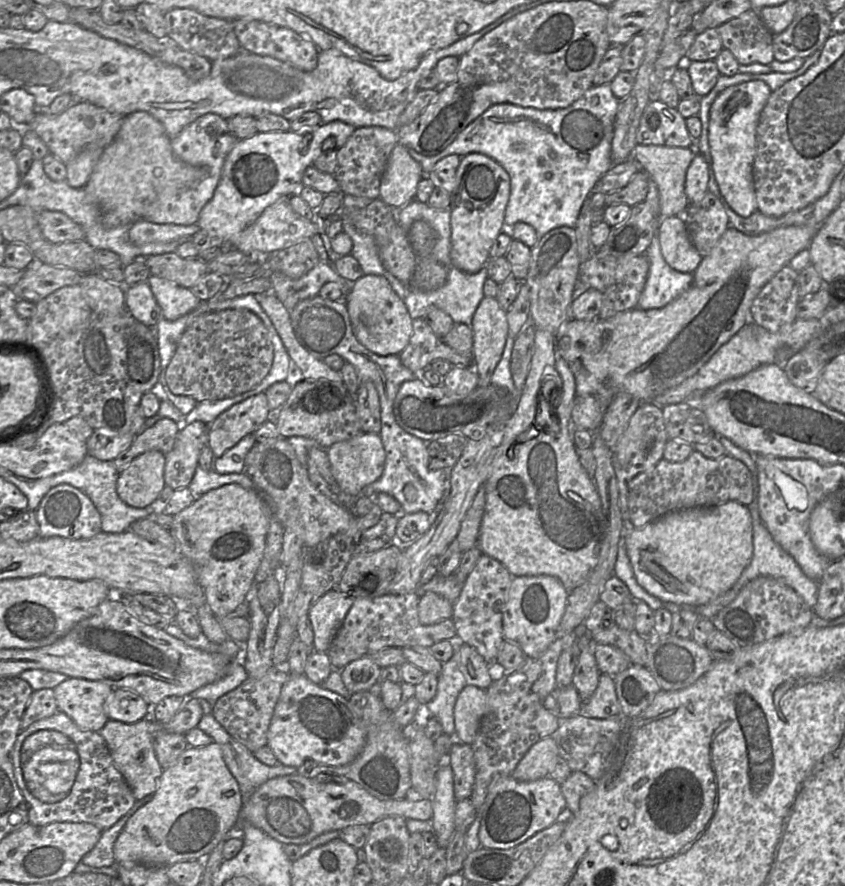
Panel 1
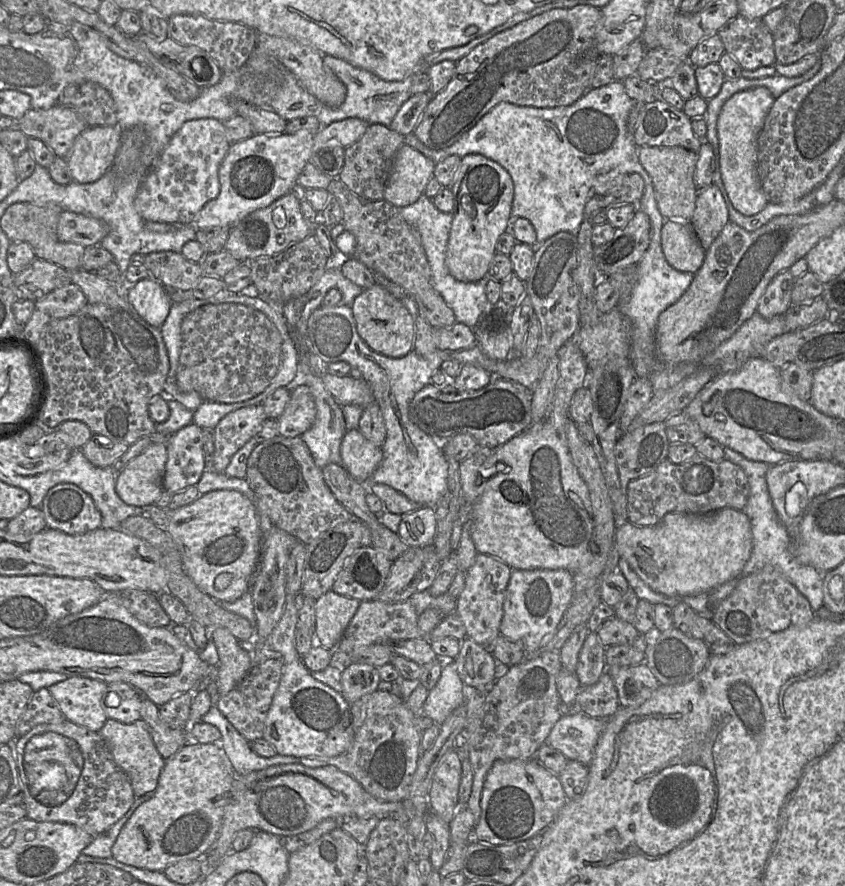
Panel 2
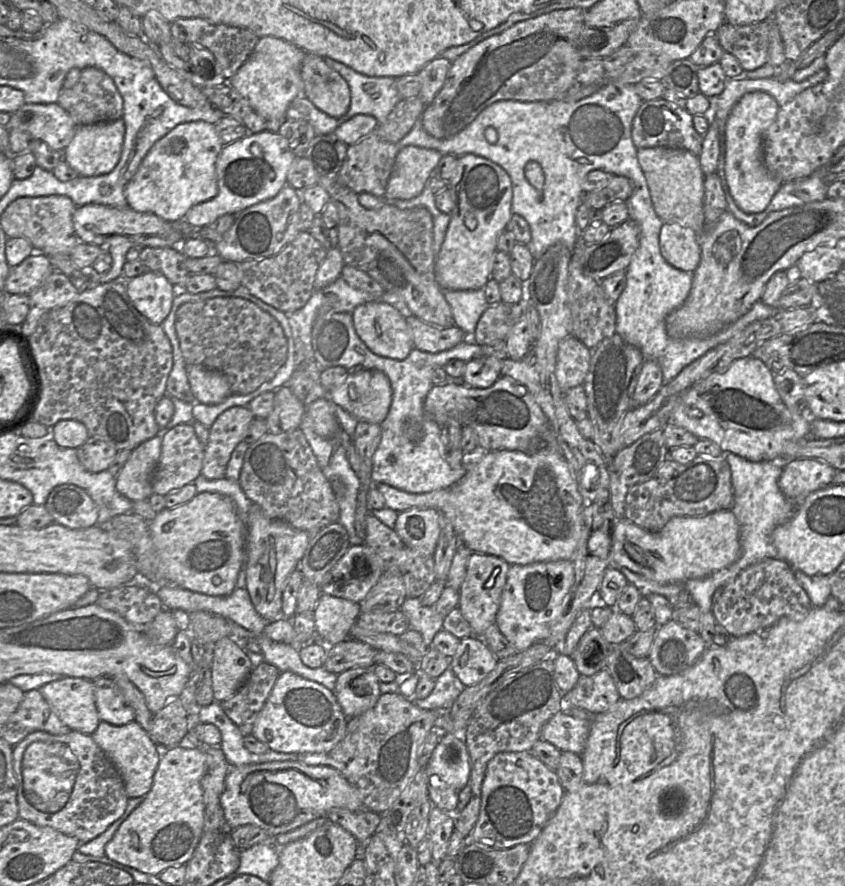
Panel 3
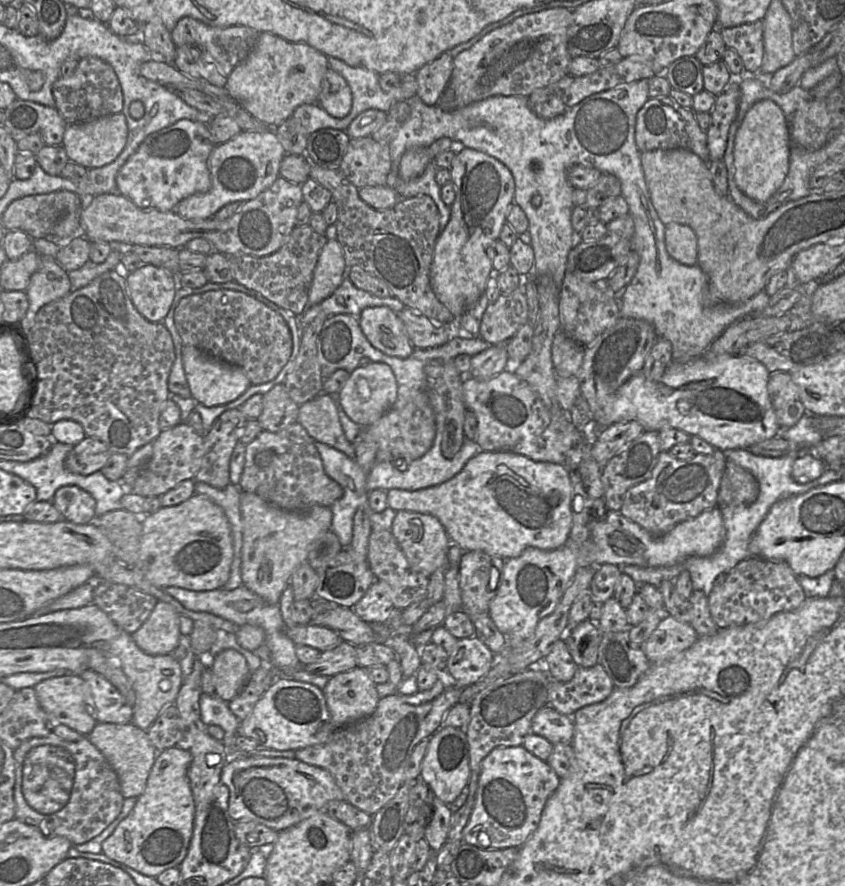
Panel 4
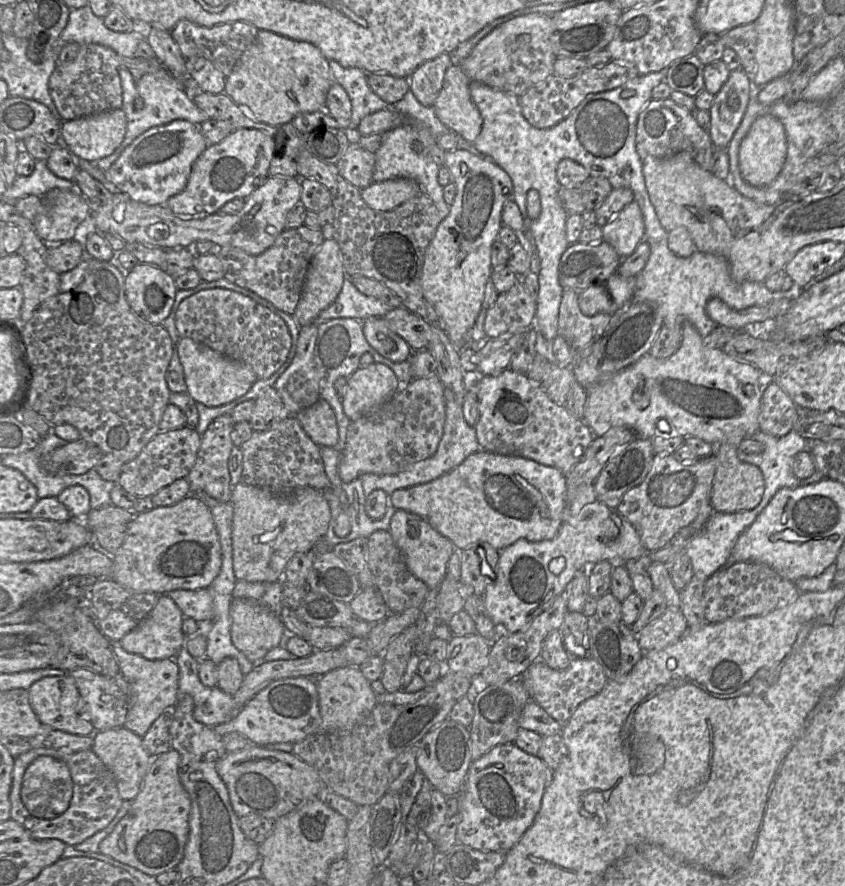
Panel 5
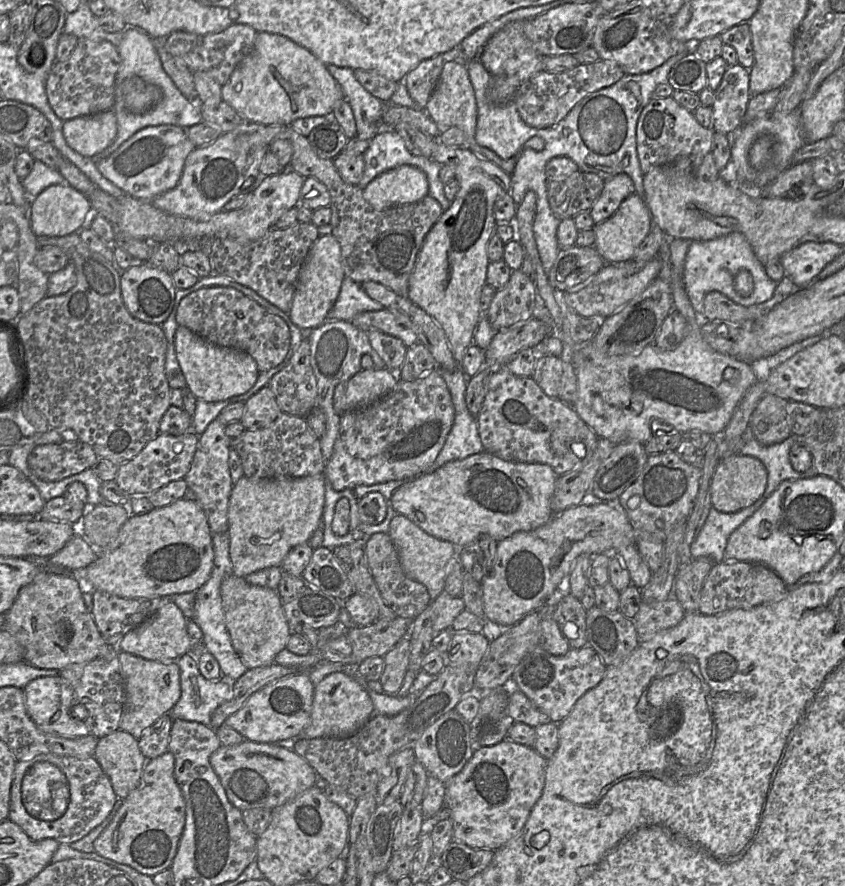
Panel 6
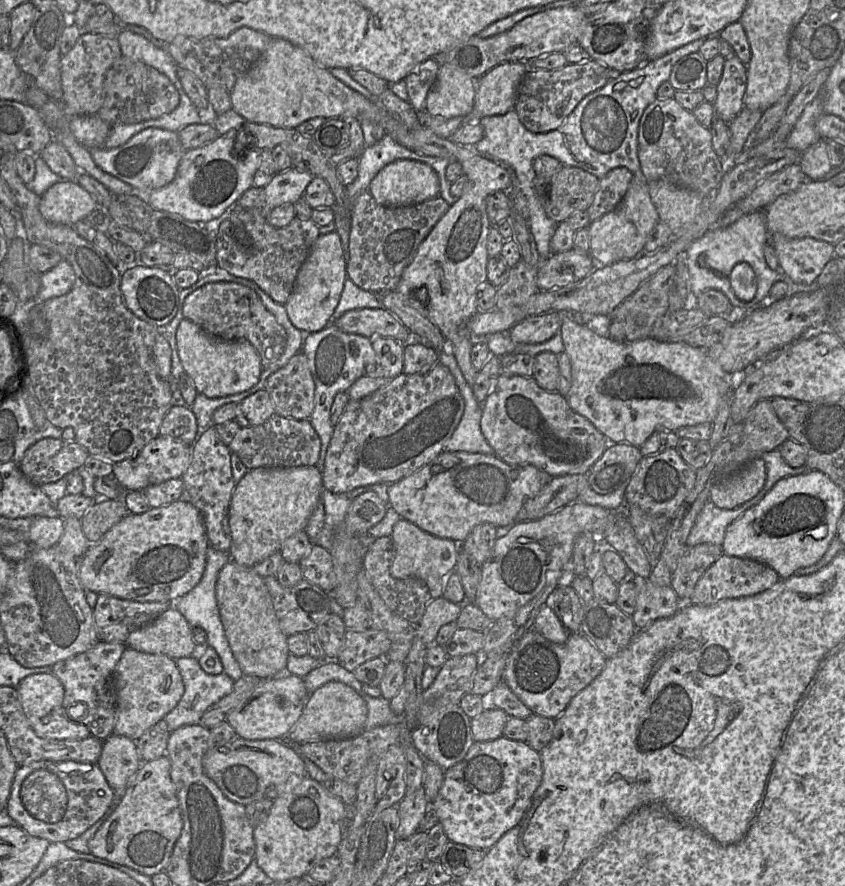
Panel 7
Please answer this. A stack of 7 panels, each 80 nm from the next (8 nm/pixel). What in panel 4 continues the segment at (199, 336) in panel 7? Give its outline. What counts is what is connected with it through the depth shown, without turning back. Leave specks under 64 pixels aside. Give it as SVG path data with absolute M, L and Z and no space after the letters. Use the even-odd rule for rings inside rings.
M182 344L182 362L192 397L204 406L227 404L238 398L251 385L241 367L213 357L194 346Z

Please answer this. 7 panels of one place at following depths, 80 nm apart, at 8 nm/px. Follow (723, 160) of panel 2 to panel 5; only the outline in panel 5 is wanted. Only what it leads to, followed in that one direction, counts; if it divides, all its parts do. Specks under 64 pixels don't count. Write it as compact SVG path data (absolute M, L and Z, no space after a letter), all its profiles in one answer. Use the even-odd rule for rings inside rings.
M772 115L758 117L739 147L739 170L743 179L754 187L771 184L779 175L787 155L787 137L783 124Z

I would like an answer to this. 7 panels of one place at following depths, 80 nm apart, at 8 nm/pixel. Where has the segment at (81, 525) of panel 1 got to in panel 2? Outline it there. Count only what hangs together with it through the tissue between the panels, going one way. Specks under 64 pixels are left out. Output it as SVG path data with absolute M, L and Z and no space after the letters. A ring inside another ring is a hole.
M61 483L46 494L41 510L47 528L79 535L101 527L101 513L90 495L72 483Z

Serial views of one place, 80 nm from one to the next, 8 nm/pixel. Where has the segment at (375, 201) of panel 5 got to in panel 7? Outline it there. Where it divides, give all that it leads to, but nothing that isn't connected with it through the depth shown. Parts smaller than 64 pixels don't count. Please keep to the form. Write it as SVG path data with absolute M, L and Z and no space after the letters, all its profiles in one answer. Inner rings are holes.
M396 160L386 165L371 181L368 192L385 207L419 204L439 196L437 173L427 164Z

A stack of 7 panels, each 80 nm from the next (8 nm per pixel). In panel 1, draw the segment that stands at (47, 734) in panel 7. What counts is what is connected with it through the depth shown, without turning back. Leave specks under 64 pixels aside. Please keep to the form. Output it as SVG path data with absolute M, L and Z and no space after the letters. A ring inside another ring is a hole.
M70 677L57 685L54 690L58 711L65 713L83 730L99 732L109 720L105 703L113 688L101 681Z

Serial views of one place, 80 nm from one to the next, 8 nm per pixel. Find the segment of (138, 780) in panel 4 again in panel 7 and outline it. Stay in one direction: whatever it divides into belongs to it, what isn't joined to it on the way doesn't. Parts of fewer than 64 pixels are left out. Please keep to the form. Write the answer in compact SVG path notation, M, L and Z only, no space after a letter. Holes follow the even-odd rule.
M116 734L103 741L97 765L116 797L124 794L142 764L136 741Z

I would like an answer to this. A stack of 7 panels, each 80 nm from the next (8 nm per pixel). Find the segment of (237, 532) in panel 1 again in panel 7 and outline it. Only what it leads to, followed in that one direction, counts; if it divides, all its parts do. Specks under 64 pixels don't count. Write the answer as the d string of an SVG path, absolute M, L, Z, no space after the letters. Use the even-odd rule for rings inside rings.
M178 499L157 508L150 508L142 514L128 513L98 542L90 543L78 561L78 577L86 591L97 594L137 602L174 603L200 581L209 546L201 513L191 502Z

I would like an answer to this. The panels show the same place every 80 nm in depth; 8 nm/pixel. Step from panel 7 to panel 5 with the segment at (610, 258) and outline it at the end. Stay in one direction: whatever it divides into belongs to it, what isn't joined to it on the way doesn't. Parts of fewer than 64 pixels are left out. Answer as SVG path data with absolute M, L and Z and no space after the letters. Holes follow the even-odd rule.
M634 200L602 227L602 240L608 242L622 259L635 251L644 234L643 215Z

